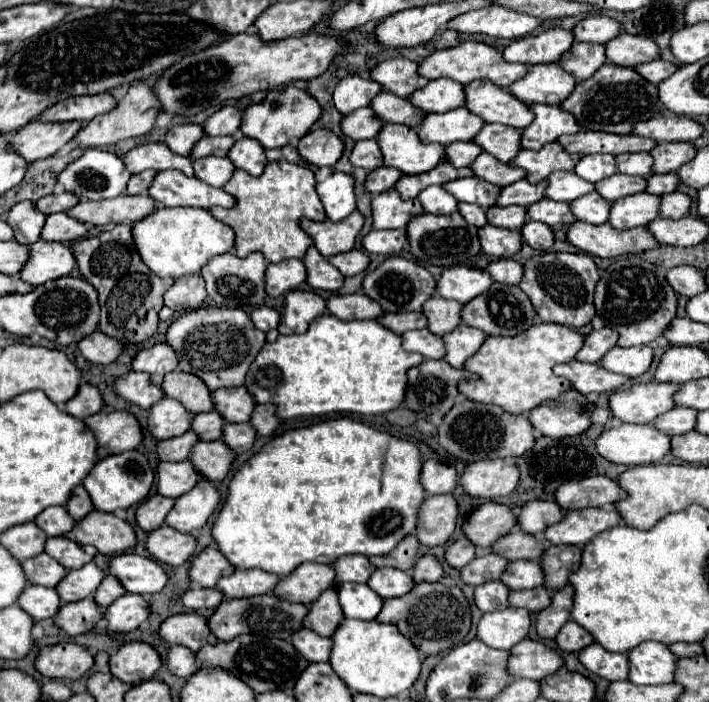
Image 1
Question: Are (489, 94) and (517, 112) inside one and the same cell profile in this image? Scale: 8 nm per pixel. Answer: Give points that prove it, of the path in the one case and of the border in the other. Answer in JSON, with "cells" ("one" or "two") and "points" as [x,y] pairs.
{"cells":"one","points":[[497,109]]}

